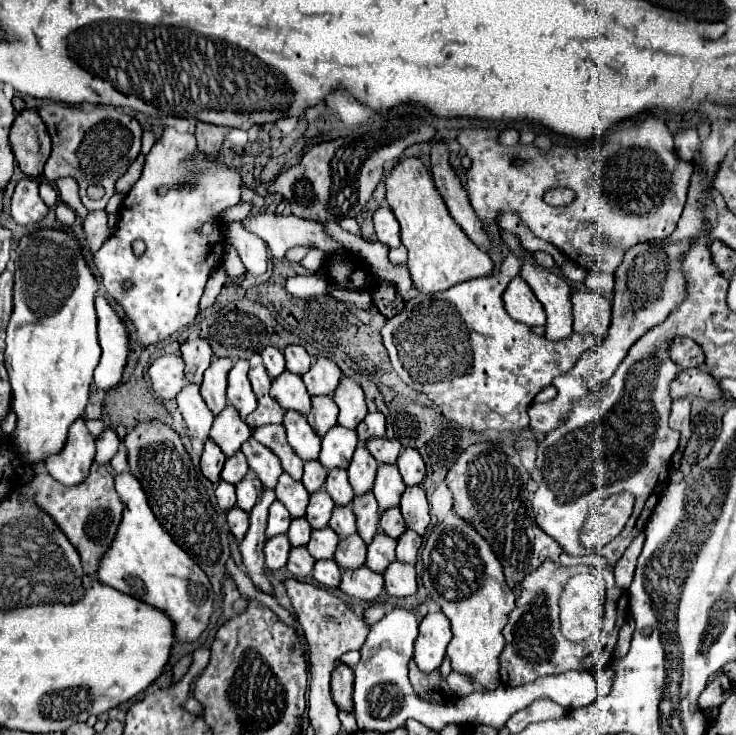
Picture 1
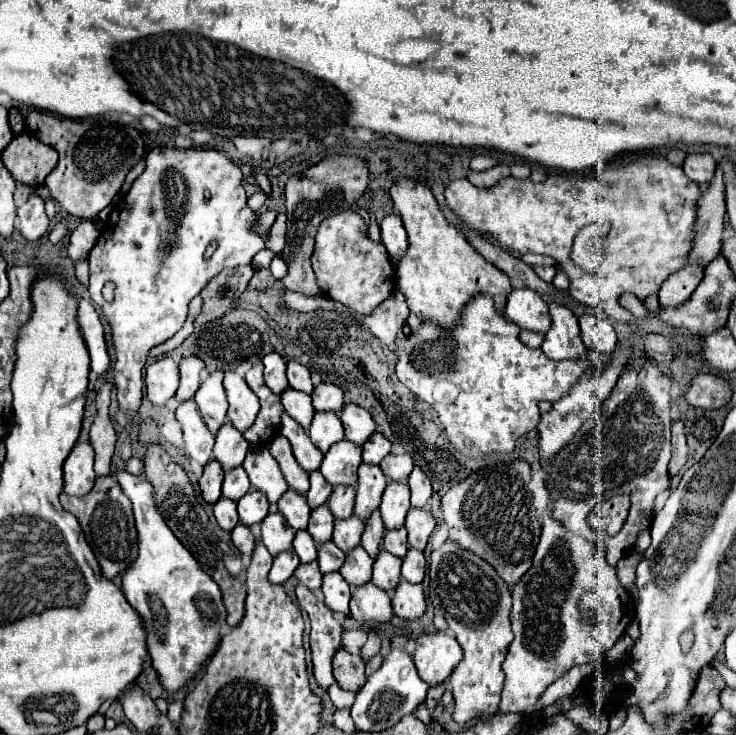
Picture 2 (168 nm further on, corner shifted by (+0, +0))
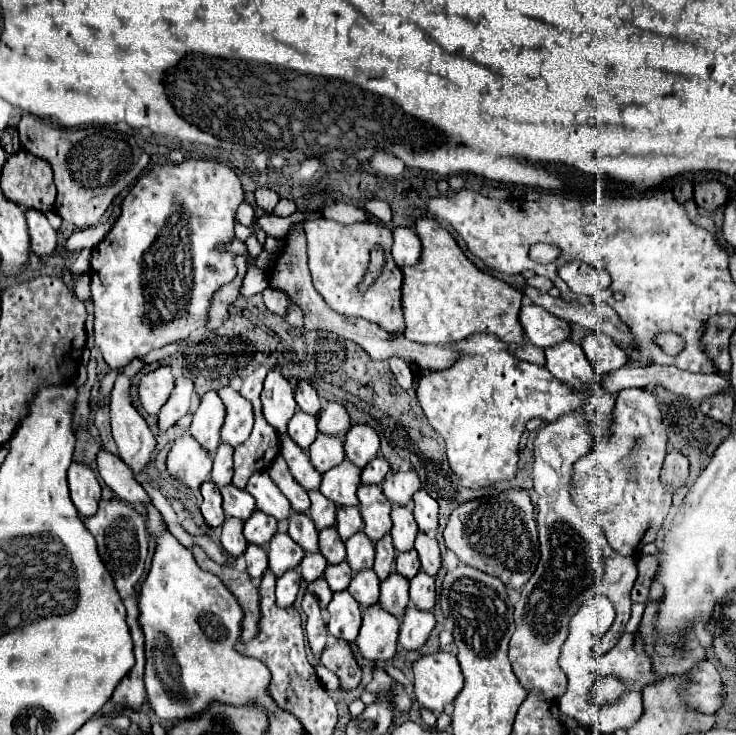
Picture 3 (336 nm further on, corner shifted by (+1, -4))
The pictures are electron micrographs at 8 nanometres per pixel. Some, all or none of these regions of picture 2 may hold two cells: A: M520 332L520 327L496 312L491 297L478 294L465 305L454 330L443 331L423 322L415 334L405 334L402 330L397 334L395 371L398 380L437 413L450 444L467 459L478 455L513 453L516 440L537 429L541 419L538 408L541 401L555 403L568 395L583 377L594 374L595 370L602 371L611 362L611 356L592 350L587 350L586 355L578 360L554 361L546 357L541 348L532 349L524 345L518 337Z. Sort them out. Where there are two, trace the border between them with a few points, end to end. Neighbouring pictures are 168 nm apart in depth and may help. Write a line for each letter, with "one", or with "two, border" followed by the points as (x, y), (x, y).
A: one

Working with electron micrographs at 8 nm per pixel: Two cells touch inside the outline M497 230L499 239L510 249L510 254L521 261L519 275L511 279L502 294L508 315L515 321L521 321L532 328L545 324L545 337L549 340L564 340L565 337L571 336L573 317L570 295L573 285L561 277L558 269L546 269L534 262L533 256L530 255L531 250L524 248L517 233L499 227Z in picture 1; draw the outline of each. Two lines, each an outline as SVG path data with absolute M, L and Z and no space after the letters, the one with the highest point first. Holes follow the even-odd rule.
M499 227L497 230L499 239L502 240L505 247L510 249L510 254L518 257L519 261L521 261L519 277L522 277L528 283L528 286L532 288L532 292L544 307L545 316L547 317L545 337L556 341L564 340L565 337L571 336L573 332L573 317L570 295L573 285L567 279L561 277L558 269L546 269L534 262L533 256L530 255L531 250L524 248L517 233L512 233L511 230Z
M519 275L507 284L502 299L508 315L515 321L521 321L532 328L546 324L544 307Z

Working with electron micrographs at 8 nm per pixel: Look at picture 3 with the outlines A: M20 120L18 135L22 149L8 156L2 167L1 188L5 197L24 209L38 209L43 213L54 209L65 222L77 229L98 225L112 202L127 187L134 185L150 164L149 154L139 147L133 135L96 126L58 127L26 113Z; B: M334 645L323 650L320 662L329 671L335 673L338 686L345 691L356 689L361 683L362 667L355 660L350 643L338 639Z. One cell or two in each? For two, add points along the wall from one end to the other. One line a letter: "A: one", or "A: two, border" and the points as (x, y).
A: two, border (22, 148), (36, 153), (50, 165), (56, 193), (53, 202), (54, 208)
B: one

